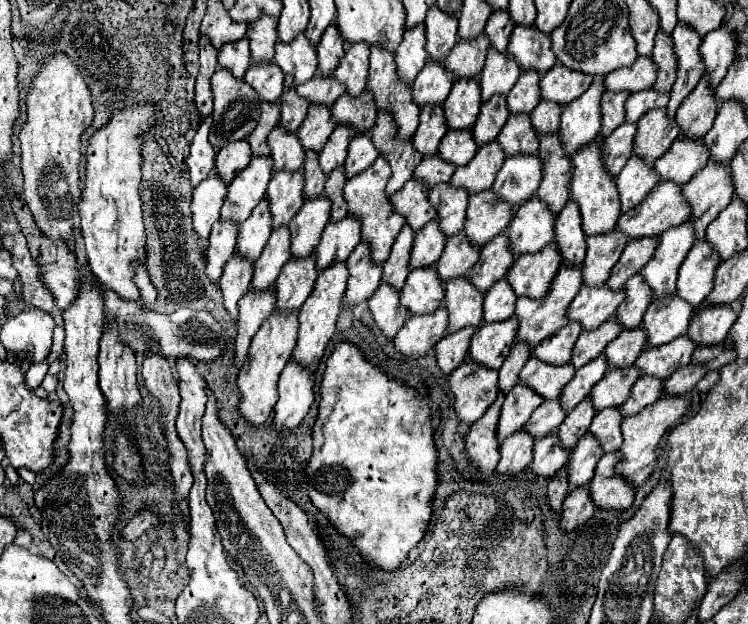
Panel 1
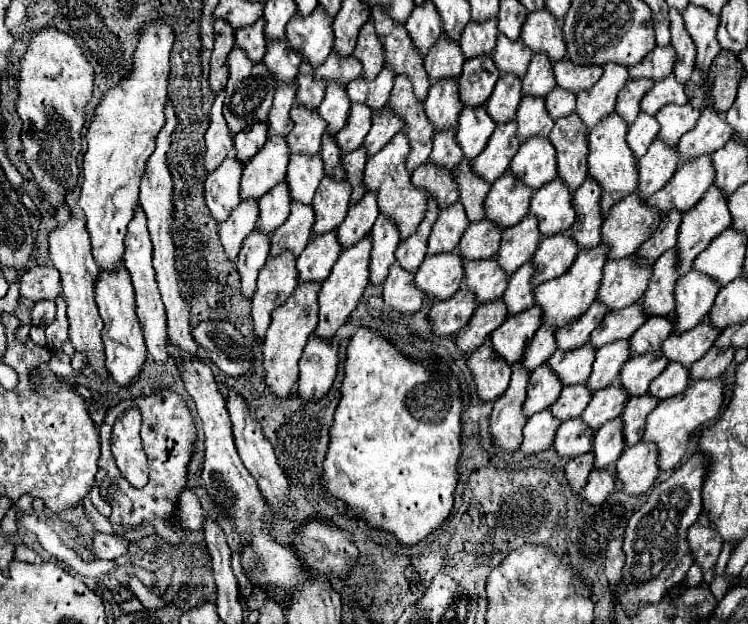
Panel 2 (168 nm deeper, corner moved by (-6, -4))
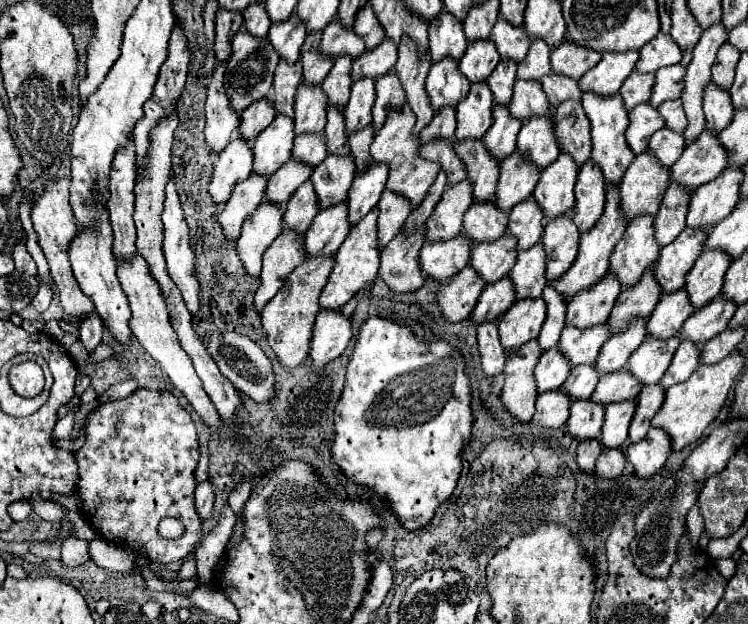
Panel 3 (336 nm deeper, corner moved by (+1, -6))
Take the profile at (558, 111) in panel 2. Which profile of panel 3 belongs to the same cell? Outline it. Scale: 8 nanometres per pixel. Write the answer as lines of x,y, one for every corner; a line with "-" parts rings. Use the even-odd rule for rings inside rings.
546,74
546,78
540,80
544,86
544,92
548,94
548,100
552,106
562,104
566,98
582,98
582,92
578,88
578,80
574,78
566,78
562,74

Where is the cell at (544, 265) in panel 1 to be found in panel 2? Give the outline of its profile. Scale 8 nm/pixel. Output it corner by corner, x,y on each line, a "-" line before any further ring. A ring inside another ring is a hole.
549,236
549,240
541,240
535,256
533,256
533,266
535,274
531,278
531,286
539,286
547,282
549,278
557,278
563,272
567,272
577,256
579,248
569,240
569,236

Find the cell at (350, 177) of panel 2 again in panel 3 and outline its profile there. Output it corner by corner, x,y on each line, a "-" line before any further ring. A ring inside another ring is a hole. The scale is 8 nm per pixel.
366,126
364,130
358,130
354,134
348,136
348,144
352,148
352,156
356,160
356,170
362,172
366,170
366,166
370,166
370,144
374,138
374,126

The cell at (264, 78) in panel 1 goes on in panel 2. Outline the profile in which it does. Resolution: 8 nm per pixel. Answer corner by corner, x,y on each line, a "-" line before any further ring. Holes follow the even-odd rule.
277,40
277,44
267,42
263,64
275,76
277,82
291,84
297,76
301,56
297,56
297,52
289,52
289,48
285,48
285,40

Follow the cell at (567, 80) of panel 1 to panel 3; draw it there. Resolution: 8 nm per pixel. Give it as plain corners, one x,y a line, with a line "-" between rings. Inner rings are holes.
562,42
560,46
552,48
552,70
556,74
570,76
574,80
580,80
584,72
594,68
602,54
584,46
578,46
574,42

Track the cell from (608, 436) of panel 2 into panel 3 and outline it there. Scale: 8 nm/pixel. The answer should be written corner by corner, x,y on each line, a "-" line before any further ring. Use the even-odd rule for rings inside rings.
624,400
624,402
614,402
606,406
606,420
600,436
600,442
604,448
622,446
626,442
630,418
634,416
636,406
638,406
636,400

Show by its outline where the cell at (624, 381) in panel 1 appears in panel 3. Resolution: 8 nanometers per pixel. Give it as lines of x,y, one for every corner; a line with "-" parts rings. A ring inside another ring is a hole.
646,336
646,340
630,356
628,370
636,378
640,378
642,384
658,384
664,372
668,370
678,344
680,344
678,338
658,340
658,338

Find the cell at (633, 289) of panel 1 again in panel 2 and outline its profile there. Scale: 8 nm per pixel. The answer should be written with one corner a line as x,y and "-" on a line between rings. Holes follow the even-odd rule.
673,250
665,252
653,264
653,276
641,298
647,316
669,316
673,312
673,284
679,276
673,276

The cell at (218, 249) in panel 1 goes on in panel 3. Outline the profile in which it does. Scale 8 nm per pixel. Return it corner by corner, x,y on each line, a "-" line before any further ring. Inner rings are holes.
250,174
250,178
234,186
230,200
226,202
224,210
218,216
228,240
236,240
240,236
240,228
246,216
252,214
262,204
266,196
266,184
268,176

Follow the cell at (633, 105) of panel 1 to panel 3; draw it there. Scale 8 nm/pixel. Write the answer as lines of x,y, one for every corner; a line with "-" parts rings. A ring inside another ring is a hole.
680,64
658,70
650,104
654,108
658,108
666,100
680,98
682,90
684,90
684,74
686,74
686,66
680,66

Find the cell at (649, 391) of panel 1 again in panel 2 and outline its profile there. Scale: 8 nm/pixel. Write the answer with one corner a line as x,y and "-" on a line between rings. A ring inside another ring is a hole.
669,364
649,386
649,394
657,400
667,400
677,396
689,386
689,368
681,368
681,364

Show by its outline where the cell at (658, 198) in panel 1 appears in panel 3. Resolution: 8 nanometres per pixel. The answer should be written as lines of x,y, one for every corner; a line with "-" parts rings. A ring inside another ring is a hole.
704,130
698,140
690,142
680,160
672,166
672,180
694,192
698,186
714,180
728,166
726,148
710,130

